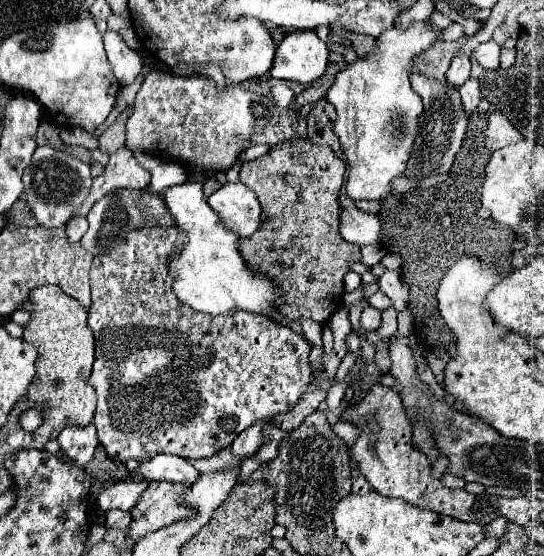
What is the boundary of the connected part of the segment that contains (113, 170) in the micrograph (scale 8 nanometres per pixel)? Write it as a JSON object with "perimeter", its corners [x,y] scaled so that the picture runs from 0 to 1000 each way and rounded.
{"perimeter":[[[226,263],[222,270],[204,277],[204,288],[193,299],[189,313],[171,320],[171,335],[167,335],[160,356],[153,360],[149,374],[138,378],[138,388],[142,385],[156,388],[182,356],[189,356],[193,349],[200,349],[208,342],[219,342],[219,338],[263,342],[274,335],[274,324],[278,324],[274,306],[267,306],[252,291],[252,284],[241,277],[241,270]]]}

